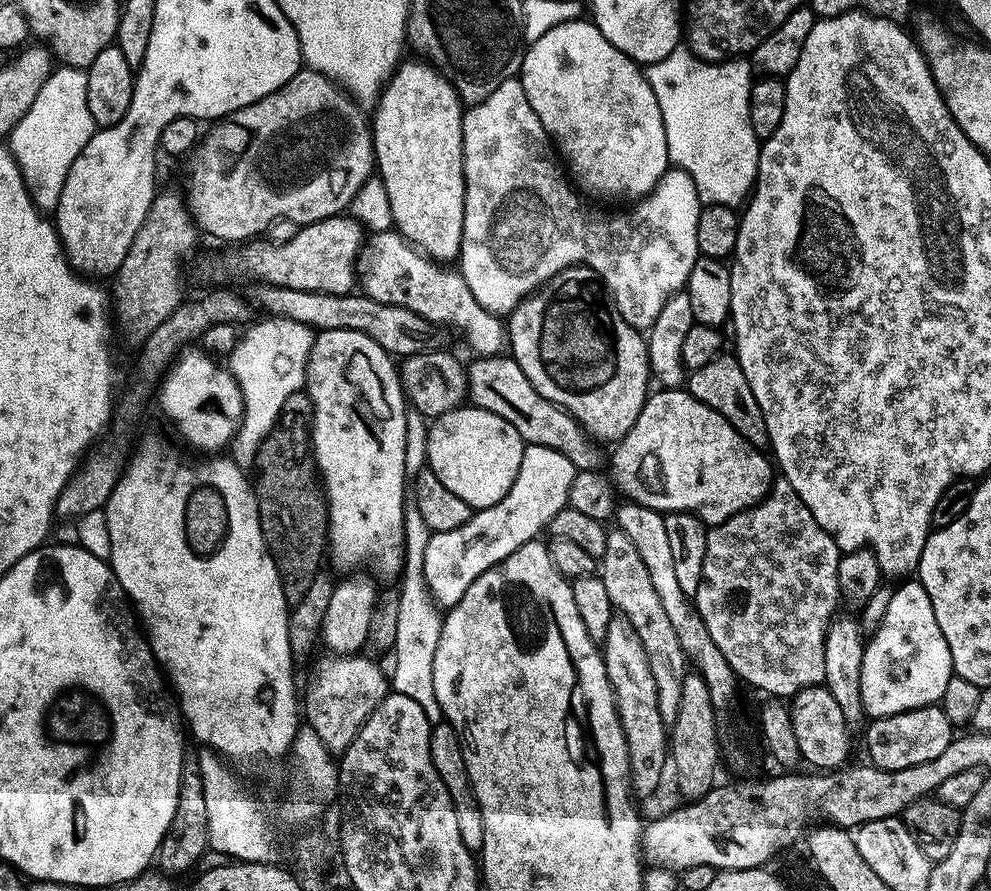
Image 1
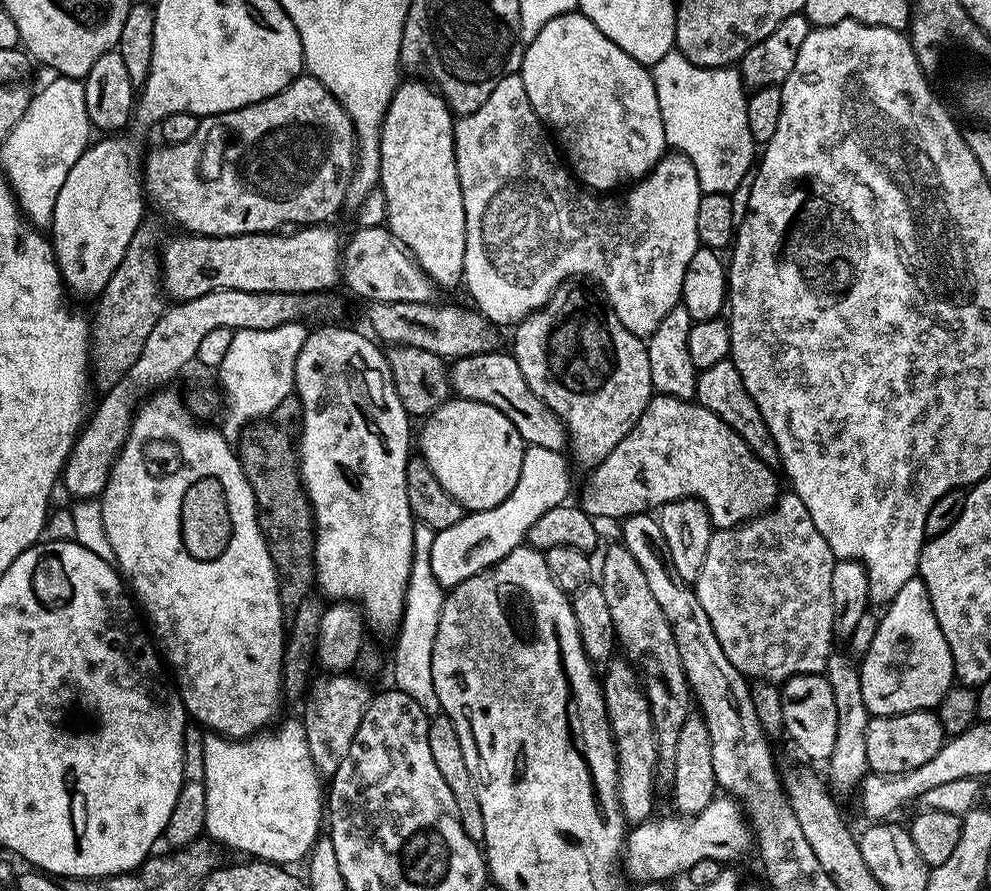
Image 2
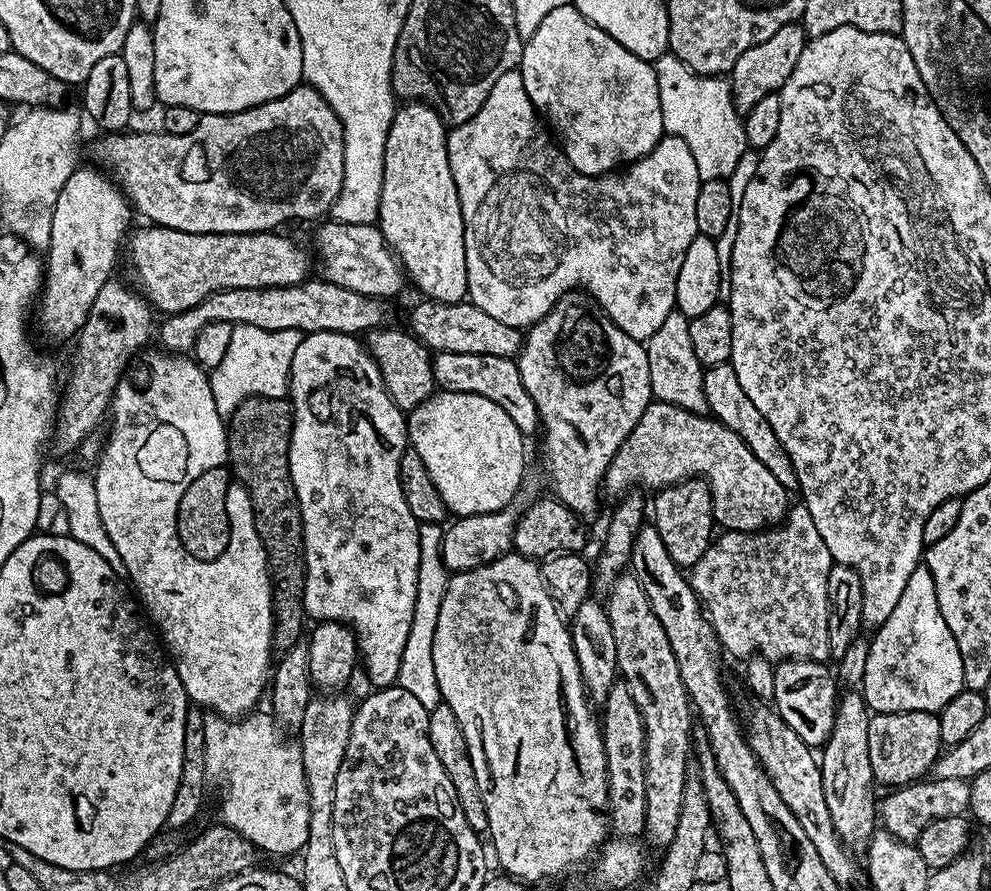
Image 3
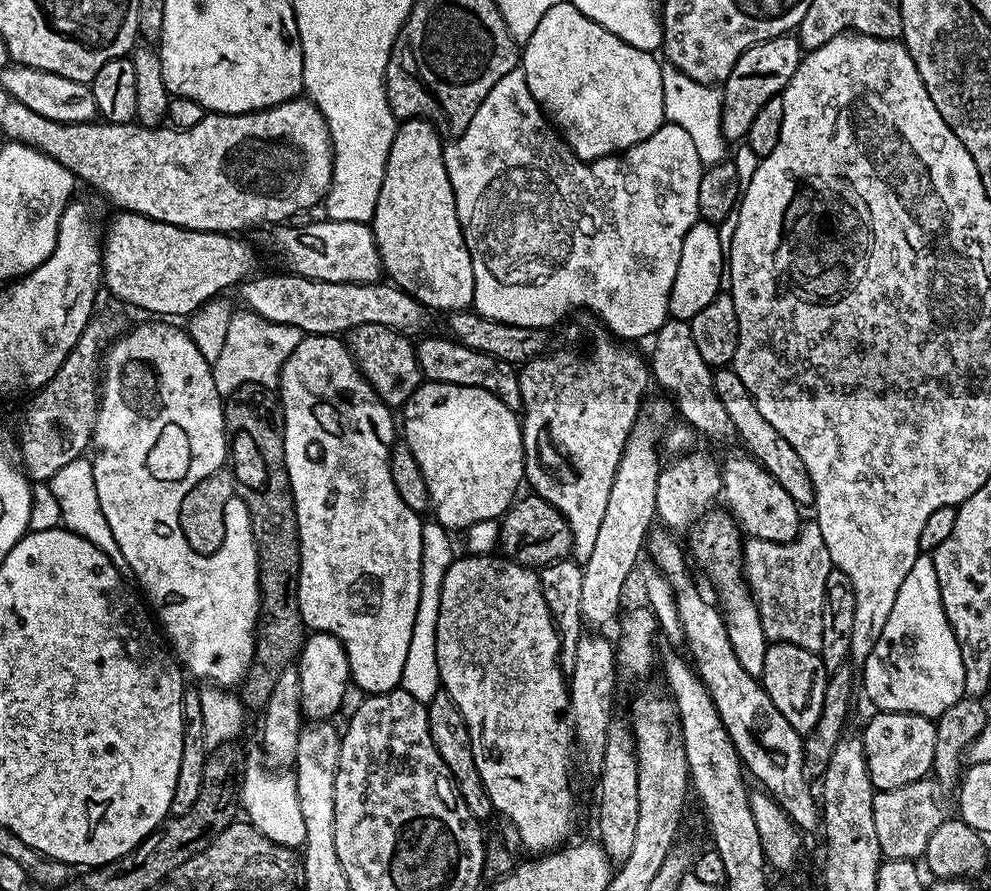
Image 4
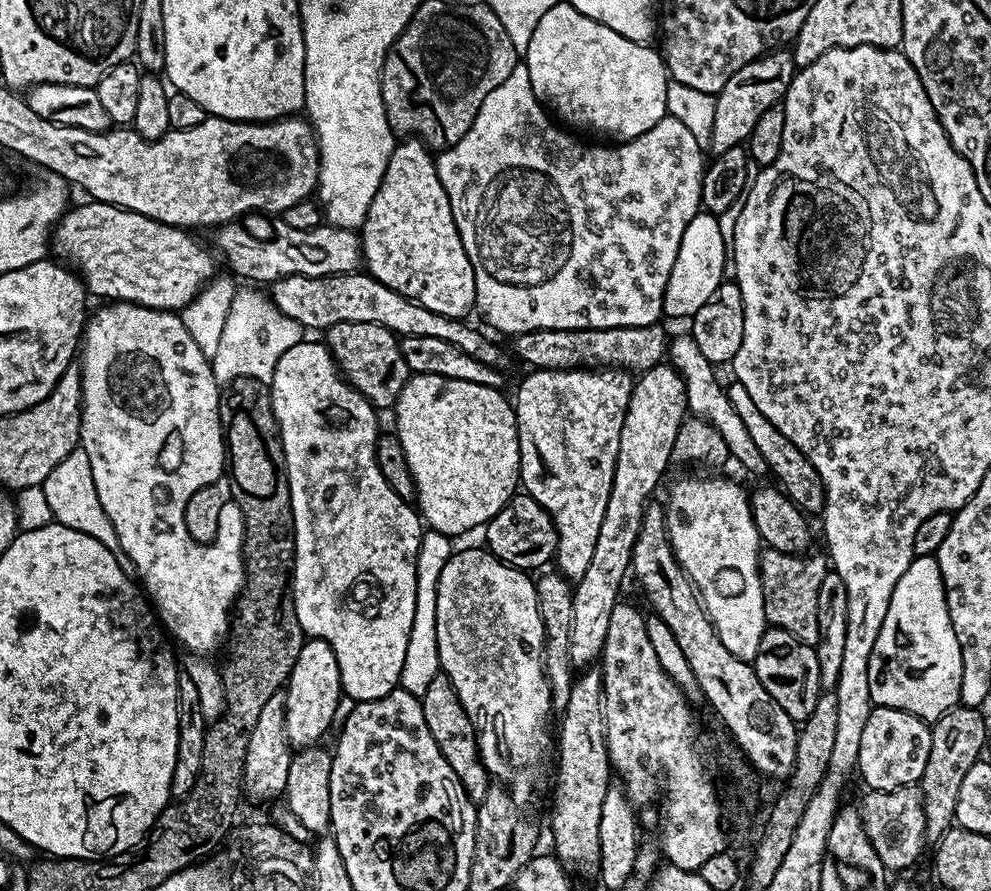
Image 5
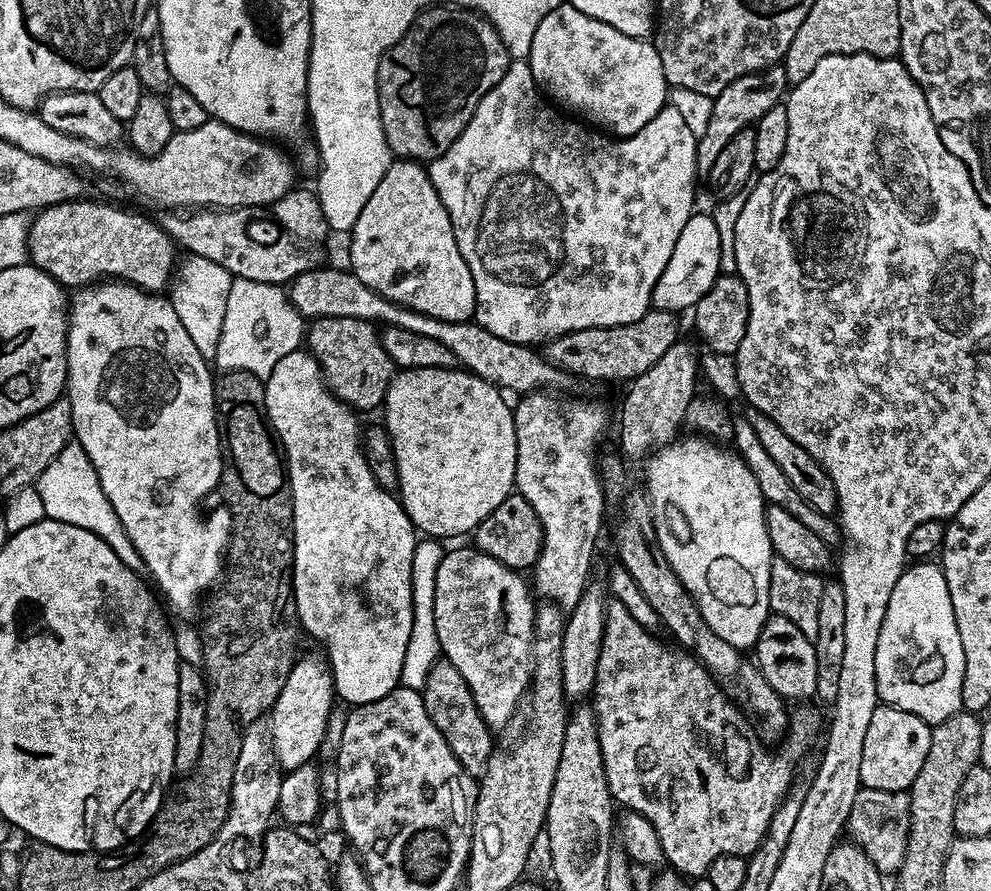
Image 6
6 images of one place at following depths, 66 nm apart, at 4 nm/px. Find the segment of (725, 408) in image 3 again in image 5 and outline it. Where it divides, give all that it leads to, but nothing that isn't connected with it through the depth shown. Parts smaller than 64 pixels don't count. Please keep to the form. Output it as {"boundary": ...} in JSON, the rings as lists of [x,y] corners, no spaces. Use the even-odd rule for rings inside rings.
{"boundary":[[[732,382],[727,385],[726,391],[734,410],[738,410],[738,415],[742,418],[742,423],[746,426],[750,438],[758,446],[762,458],[766,458],[769,473],[773,477],[776,475],[775,483],[800,507],[801,512],[805,514],[823,513],[822,478],[818,478],[818,470],[810,466],[810,458],[806,458],[806,454],[802,454],[802,450],[798,450],[798,446],[794,446],[794,442],[790,442],[790,438],[786,438],[786,434],[782,434],[782,430],[778,430],[778,426],[774,426],[774,422],[770,422],[766,414],[762,414],[762,410],[758,410],[758,405],[754,403],[754,398],[750,398],[746,386]]]}

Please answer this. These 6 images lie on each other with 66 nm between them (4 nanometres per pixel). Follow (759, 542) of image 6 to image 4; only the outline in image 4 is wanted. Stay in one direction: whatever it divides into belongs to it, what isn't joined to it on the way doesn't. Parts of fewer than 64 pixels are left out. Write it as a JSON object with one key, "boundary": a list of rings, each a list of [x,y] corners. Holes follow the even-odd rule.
{"boundary":[[[709,511],[695,529],[695,532],[697,531],[696,556],[700,559],[701,566],[708,571],[709,578],[716,583],[717,590],[720,591],[718,604],[728,625],[728,637],[734,646],[734,654],[738,662],[742,662],[742,670],[746,670],[746,674],[760,678],[764,674],[769,641],[762,630],[756,602],[748,590],[742,571],[742,529],[727,511],[716,511]]]}

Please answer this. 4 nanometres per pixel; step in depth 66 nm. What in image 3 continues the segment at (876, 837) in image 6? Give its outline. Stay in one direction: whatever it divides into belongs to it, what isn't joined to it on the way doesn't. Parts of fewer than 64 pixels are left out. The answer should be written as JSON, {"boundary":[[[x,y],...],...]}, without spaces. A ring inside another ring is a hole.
{"boundary":[[[925,778],[914,784],[895,787],[888,797],[878,804],[878,820],[883,831],[906,844],[915,844],[926,826],[938,822],[938,818],[963,816],[970,806],[970,783],[958,778]]]}

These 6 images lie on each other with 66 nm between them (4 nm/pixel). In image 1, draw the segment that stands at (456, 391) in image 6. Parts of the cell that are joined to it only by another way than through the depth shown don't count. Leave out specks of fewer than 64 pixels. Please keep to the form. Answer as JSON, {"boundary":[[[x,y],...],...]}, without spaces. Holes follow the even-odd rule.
{"boundary":[[[461,406],[431,421],[428,430],[427,467],[431,468],[442,486],[447,486],[453,494],[458,494],[458,498],[462,498],[462,502],[466,502],[472,509],[489,508],[502,502],[510,486],[514,486],[514,478],[518,478],[518,466],[522,466],[524,446],[525,442],[518,430],[514,430],[514,426],[506,422],[506,418],[498,418],[498,414],[490,414],[490,410]]]}

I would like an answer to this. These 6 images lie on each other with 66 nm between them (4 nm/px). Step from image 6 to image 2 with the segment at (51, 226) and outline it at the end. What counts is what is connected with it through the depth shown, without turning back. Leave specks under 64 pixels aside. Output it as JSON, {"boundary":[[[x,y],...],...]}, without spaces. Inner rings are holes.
{"boundary":[[[327,223],[300,226],[281,234],[251,232],[237,236],[180,234],[162,248],[162,287],[173,301],[202,298],[214,290],[327,293],[341,283],[342,236]]]}

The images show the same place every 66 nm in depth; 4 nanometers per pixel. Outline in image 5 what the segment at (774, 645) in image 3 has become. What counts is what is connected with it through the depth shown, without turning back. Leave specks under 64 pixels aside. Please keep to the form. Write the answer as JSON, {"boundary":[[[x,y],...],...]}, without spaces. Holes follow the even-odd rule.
{"boundary":[[[765,547],[760,554],[760,581],[764,591],[764,613],[773,628],[790,630],[802,642],[816,645],[818,634],[818,590],[830,571],[823,555],[797,554]]]}

